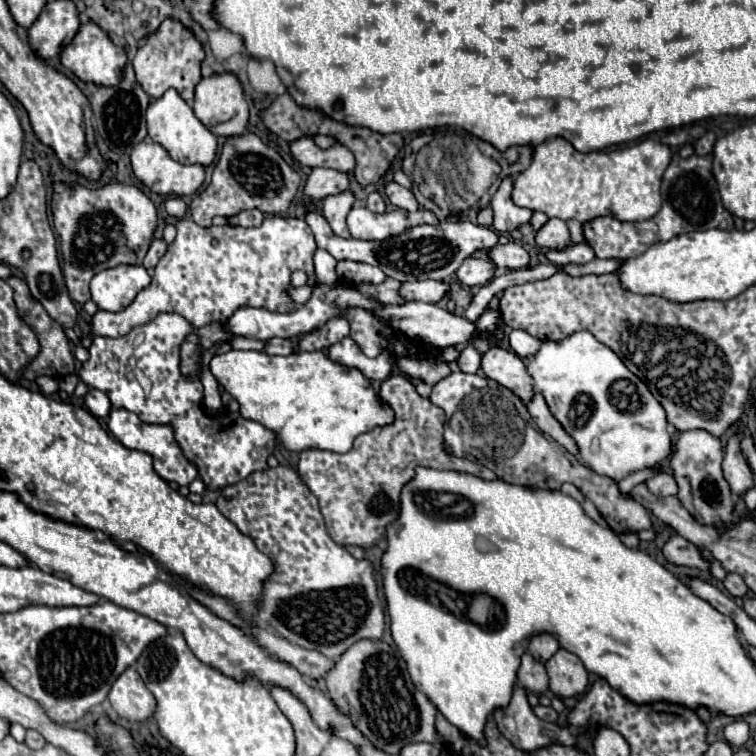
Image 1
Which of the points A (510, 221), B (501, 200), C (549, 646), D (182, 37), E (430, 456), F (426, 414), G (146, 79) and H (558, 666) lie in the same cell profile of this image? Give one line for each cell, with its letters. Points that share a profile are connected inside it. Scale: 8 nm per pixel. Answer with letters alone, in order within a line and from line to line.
A B
C
D G
E F
H

